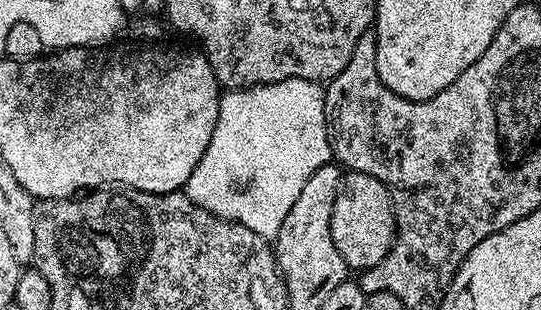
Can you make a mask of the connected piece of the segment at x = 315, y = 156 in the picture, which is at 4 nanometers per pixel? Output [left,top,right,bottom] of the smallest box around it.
[184,79,330,237]

